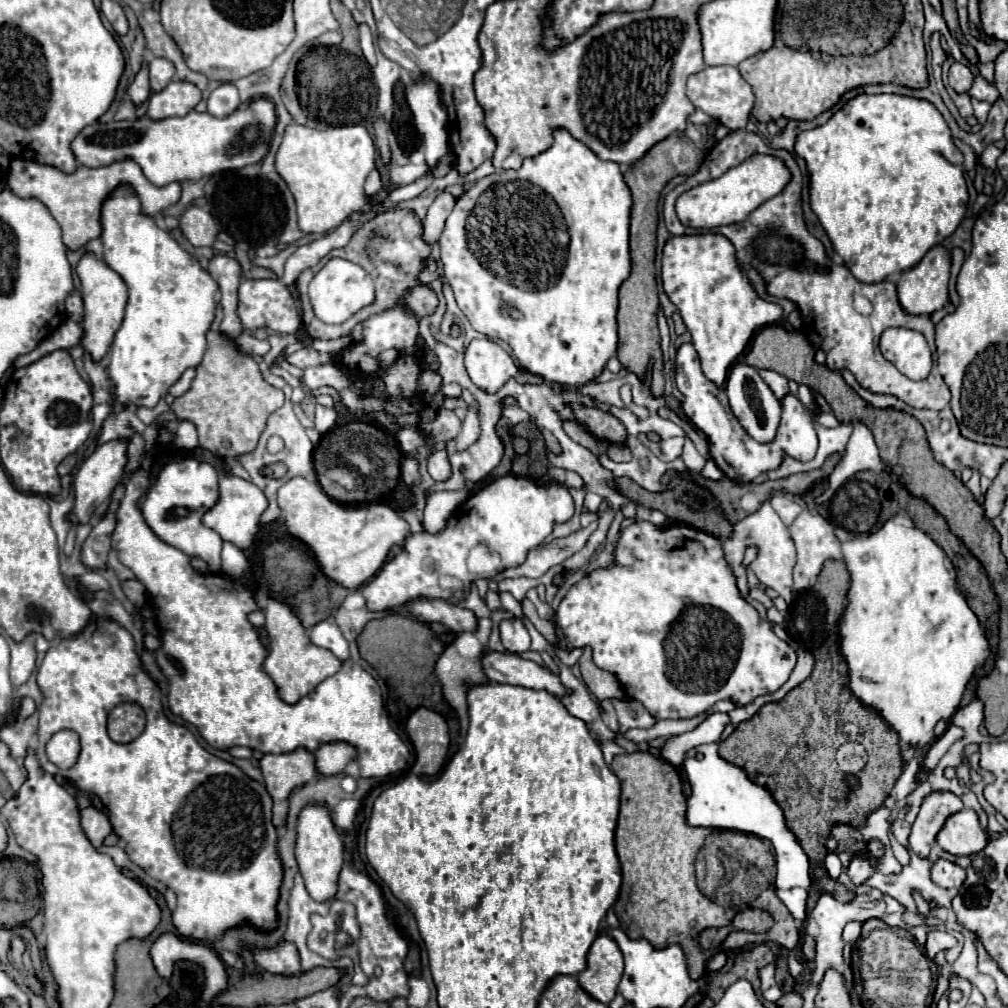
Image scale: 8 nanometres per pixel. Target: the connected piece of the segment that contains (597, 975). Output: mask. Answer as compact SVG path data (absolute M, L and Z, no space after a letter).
M602 931L590 949L588 967L578 973L578 983L592 999L608 1005L616 995L622 971L622 953L614 939L606 931Z

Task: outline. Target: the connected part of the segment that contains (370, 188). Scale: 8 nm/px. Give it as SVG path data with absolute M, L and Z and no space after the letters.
M374 169L374 171L368 175L368 179L366 179L366 185L364 185L364 193L366 193L366 197L374 197L374 195L376 195L380 189L382 189L380 173L378 173L378 169Z

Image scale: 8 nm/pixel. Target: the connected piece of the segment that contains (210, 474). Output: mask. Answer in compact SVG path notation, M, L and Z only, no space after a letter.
M182 459L168 463L156 477L156 483L146 493L142 515L150 529L168 545L184 551L190 557L200 557L208 563L210 573L220 573L222 537L202 523L206 511L218 501L218 475L212 465L198 459Z

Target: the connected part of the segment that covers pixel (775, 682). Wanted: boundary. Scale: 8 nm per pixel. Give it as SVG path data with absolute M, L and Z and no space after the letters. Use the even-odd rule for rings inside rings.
M634 521L622 529L614 547L614 563L576 581L556 609L556 621L564 629L568 650L590 645L594 663L610 671L624 693L642 703L658 721L690 719L724 699L750 705L756 697L778 691L796 665L794 647L778 639L770 621L760 619L758 611L740 595L722 541L688 525ZM664 645L674 645L674 683L666 677Z

